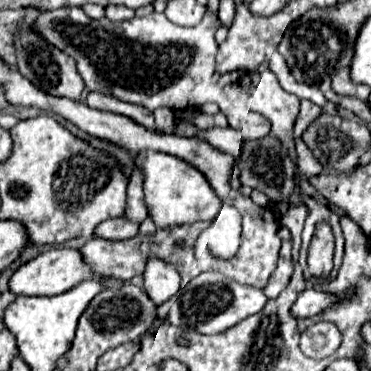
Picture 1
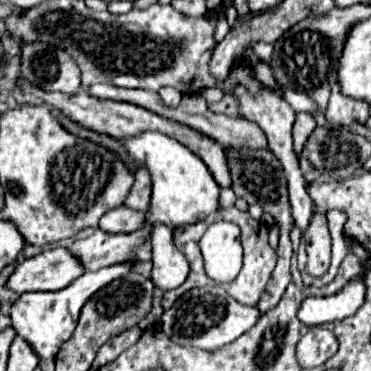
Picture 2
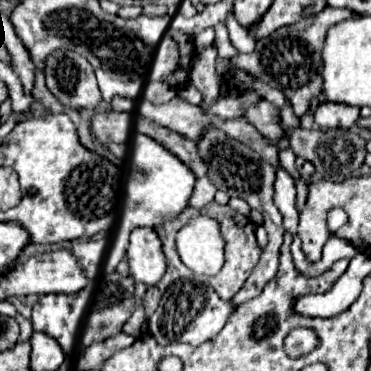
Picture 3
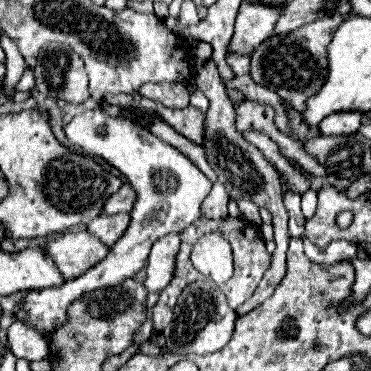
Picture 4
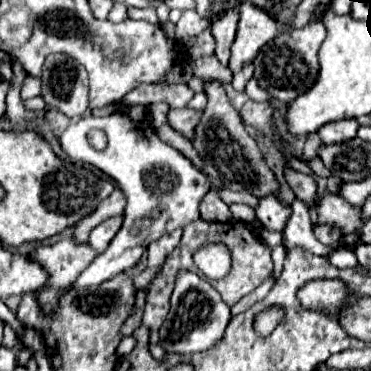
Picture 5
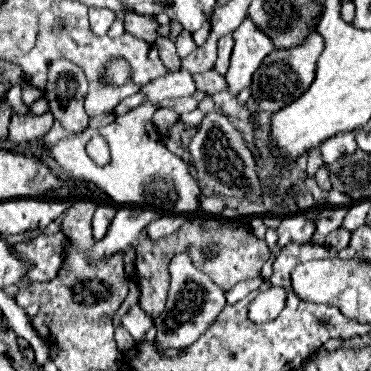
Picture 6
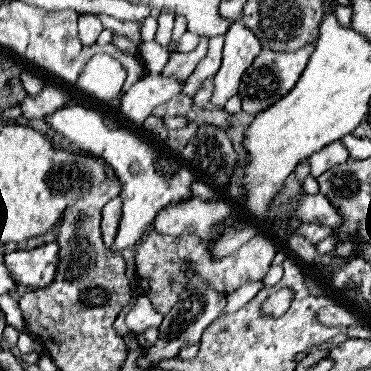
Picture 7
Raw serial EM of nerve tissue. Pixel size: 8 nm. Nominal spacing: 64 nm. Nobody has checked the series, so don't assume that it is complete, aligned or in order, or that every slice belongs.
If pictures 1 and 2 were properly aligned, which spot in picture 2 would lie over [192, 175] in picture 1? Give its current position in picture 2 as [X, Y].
[201, 165]

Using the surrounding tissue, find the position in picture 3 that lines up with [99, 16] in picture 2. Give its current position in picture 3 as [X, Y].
[112, 18]

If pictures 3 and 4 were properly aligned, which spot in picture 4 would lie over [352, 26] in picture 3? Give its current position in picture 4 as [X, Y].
[364, 24]

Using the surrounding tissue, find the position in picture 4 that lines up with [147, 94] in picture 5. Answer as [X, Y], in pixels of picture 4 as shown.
[149, 91]

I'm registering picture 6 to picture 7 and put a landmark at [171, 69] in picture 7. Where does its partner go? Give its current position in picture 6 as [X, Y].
[180, 68]

